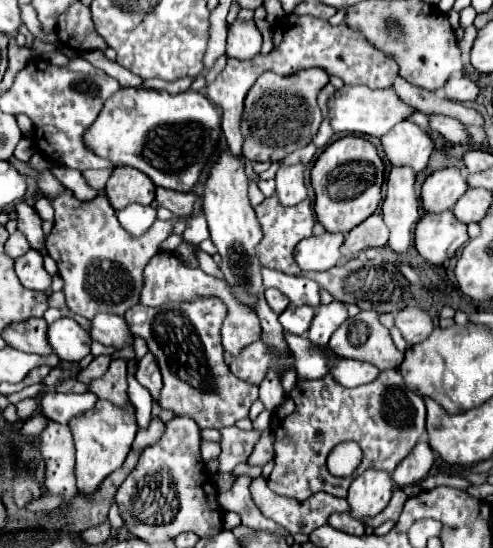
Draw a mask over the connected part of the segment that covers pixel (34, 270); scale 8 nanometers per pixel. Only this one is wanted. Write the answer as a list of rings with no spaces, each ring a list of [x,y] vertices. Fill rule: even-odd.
[[[34,250],[16,258],[16,274],[18,274],[20,282],[30,290],[46,292],[52,284],[52,276],[44,270],[42,256],[38,256],[38,252],[34,252]]]

